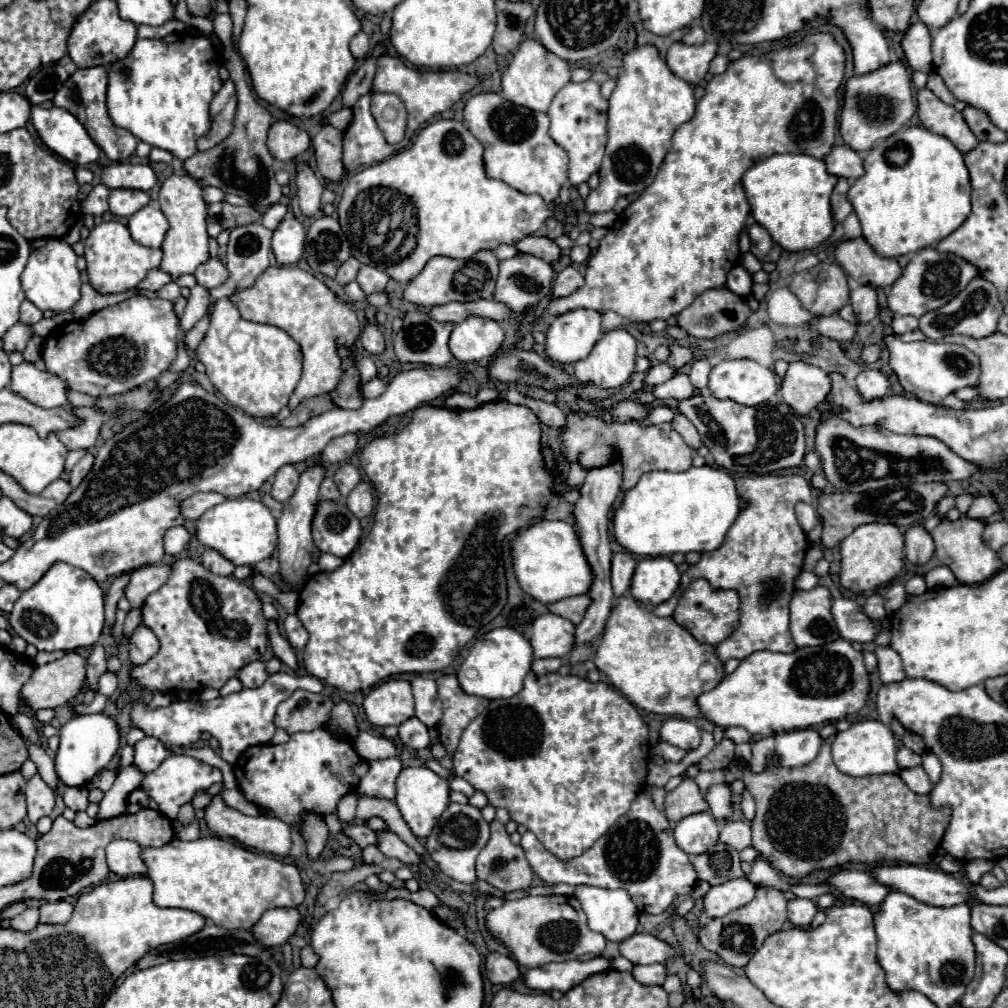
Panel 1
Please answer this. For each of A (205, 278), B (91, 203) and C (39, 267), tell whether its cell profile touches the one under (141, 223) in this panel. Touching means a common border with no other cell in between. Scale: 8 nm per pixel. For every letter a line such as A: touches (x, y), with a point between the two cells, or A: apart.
A: apart
B: apart
C: apart

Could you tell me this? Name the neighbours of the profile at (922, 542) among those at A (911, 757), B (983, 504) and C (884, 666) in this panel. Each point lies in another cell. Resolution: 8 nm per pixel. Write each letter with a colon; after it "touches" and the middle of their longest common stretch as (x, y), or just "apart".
A: apart
B: apart
C: apart

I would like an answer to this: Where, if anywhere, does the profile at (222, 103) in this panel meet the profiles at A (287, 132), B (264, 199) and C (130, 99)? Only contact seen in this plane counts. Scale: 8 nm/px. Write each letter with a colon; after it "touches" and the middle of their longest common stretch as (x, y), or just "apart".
A: apart
B: touches (232, 121)
C: touches (209, 117)

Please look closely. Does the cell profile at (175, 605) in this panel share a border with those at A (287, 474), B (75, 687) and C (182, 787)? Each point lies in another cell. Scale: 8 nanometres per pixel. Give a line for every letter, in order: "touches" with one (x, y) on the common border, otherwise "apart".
A: apart
B: apart
C: apart

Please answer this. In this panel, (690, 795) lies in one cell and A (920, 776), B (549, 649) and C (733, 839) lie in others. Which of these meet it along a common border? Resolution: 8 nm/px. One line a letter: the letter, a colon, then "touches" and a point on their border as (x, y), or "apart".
A: apart
B: apart
C: apart

